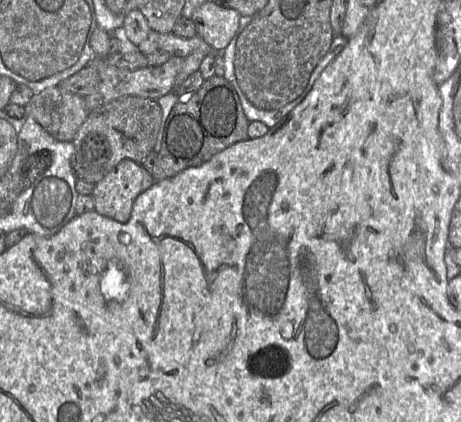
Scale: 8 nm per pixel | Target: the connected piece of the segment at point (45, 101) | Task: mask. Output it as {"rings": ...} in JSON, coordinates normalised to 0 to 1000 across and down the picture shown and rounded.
{"rings":[[[128,204],[74,223],[52,258],[59,275],[132,336],[156,336],[193,270],[182,230],[139,216]]]}

